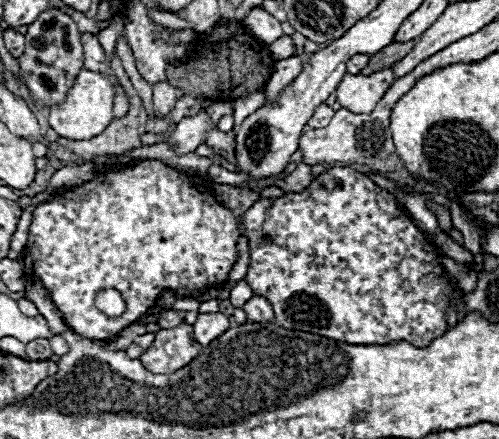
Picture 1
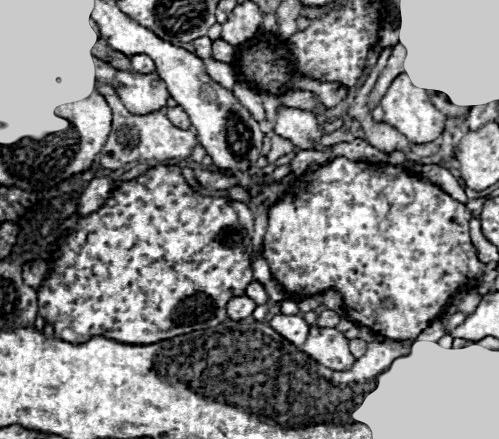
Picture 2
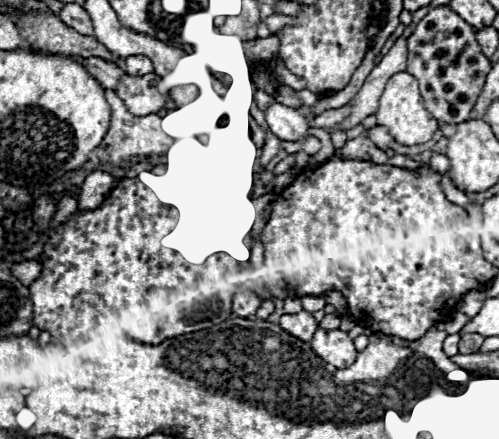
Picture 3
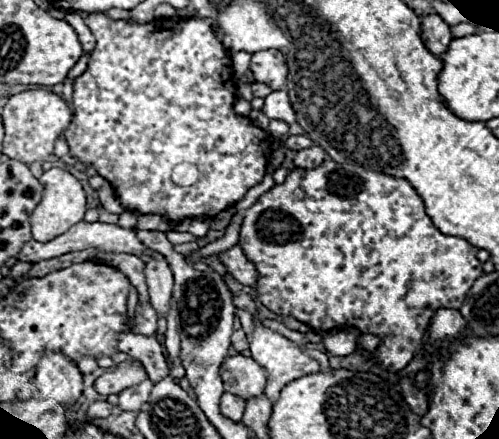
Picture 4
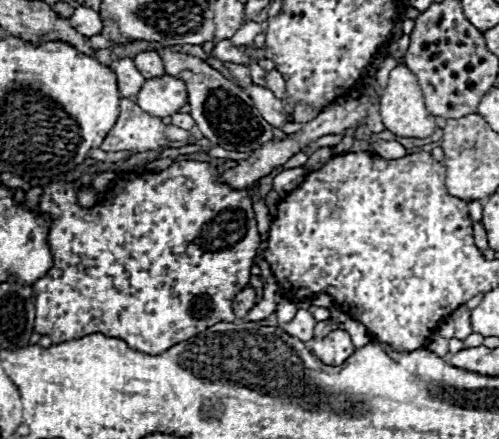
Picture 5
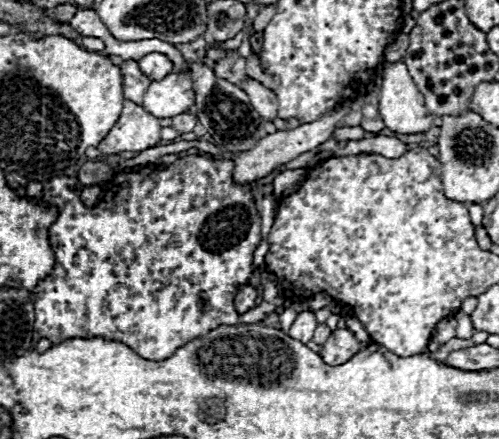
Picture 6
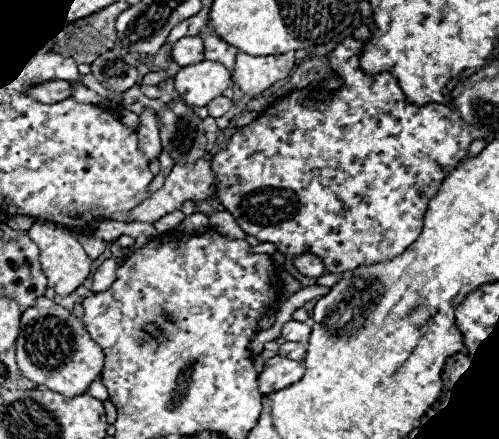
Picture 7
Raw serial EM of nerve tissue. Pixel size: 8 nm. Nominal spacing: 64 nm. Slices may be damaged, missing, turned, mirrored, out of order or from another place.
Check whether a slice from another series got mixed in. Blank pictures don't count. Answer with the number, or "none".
none

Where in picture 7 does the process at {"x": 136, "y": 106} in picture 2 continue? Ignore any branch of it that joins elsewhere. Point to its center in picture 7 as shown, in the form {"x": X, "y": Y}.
{"x": 198, "y": 87}

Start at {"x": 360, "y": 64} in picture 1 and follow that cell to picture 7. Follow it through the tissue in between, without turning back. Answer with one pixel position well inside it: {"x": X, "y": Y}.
{"x": 187, "y": 51}

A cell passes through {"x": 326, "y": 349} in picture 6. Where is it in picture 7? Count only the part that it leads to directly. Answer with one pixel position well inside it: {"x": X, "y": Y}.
{"x": 279, "y": 373}

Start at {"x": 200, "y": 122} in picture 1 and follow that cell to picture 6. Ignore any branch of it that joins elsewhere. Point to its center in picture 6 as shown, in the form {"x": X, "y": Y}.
{"x": 262, "y": 98}

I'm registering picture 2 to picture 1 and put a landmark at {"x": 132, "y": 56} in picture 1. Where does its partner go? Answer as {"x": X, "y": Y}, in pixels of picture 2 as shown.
{"x": 366, "y": 56}

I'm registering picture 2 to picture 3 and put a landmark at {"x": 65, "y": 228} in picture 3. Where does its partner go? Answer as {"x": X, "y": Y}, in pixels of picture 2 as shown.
{"x": 70, "y": 227}

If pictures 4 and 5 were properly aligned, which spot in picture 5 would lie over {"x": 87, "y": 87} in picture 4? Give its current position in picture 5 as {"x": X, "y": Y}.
{"x": 459, "y": 219}

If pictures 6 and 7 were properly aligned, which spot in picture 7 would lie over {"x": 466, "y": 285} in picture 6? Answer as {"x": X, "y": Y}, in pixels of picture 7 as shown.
{"x": 158, "y": 427}

